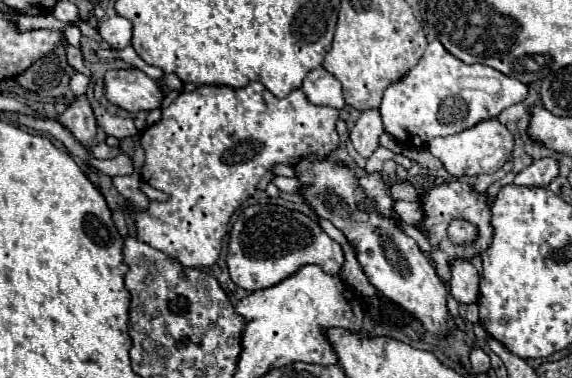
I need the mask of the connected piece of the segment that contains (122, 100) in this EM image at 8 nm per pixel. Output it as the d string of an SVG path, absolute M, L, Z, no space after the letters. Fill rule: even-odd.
M137 68L109 70L105 74L105 96L127 112L157 110L165 98L159 82Z

